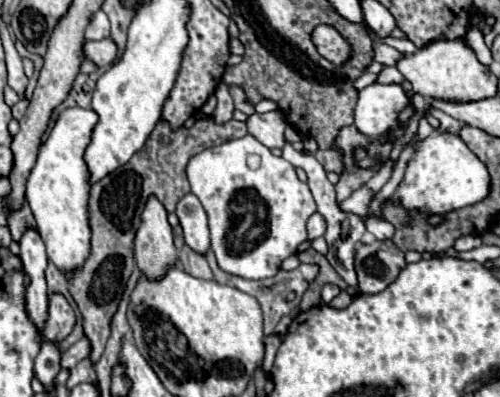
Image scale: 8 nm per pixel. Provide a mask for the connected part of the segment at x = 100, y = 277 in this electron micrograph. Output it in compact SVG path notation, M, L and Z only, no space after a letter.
M202 117L202 119L196 119L196 123L190 129L180 127L178 131L172 131L168 123L160 121L154 127L146 145L126 165L122 165L120 169L112 171L108 177L92 185L90 199L88 199L92 249L82 267L66 273L68 291L74 297L82 313L84 335L90 339L90 363L92 365L98 363L104 351L106 339L110 335L110 319L120 301L122 287L126 285L134 269L132 241L140 225L140 211L146 203L146 197L156 195L166 207L166 211L174 211L178 199L190 193L190 183L186 179L188 159L212 145L222 145L230 139L244 137L246 133L248 133L246 123L236 121L236 119L216 125L212 117Z

